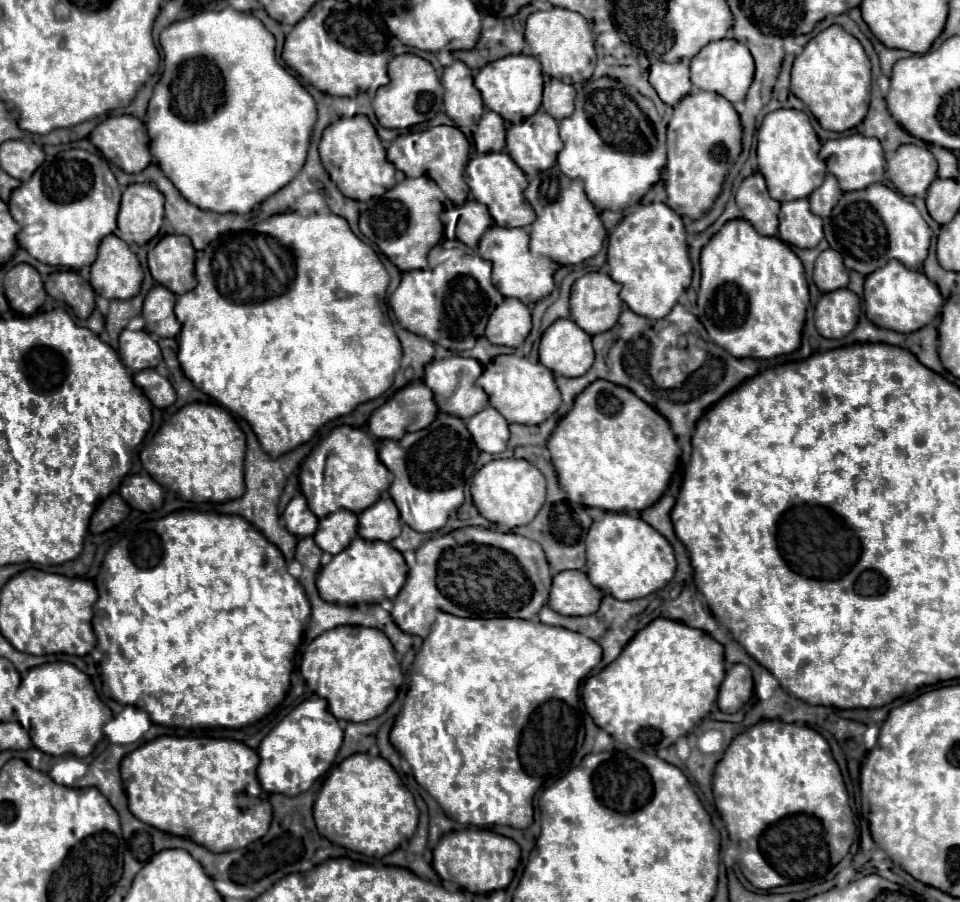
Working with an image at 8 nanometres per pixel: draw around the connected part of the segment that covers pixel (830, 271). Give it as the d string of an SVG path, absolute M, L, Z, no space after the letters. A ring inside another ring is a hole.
M833 248L821 252L819 258L815 260L813 282L821 292L833 292L845 288L849 282L849 272L843 264L843 256L839 256L839 252L835 252Z

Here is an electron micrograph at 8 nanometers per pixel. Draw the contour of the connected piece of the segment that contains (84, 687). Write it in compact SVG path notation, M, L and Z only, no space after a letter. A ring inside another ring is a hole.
M53 662L31 668L31 672L23 674L14 702L13 718L9 721L16 720L23 728L28 729L33 744L39 750L53 756L61 754L75 754L81 758L89 756L97 742L103 738L103 724L111 720L111 710L99 700L89 676L69 662Z

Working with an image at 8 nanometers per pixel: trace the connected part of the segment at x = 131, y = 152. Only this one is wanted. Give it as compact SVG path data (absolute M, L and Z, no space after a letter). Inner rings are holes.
M109 116L89 138L111 164L127 174L137 174L151 164L145 124L133 116Z

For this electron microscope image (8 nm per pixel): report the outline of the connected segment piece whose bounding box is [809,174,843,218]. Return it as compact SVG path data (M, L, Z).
M827 174L825 176L825 182L809 196L809 202L811 202L811 212L815 212L817 216L821 218L827 218L833 210L833 206L839 202L843 190L839 188L835 176Z

